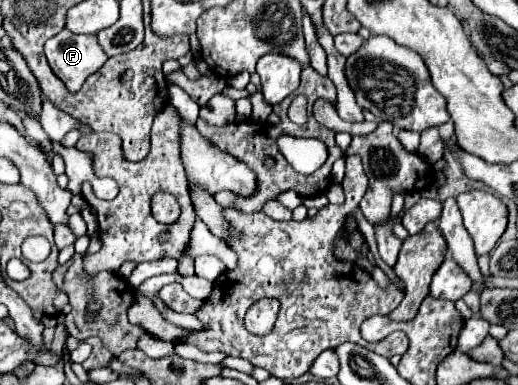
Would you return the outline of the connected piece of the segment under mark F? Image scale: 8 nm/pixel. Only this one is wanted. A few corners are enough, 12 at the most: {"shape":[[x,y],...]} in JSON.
{"shape":[[67,28],[45,56],[69,92],[107,60],[95,36]]}

